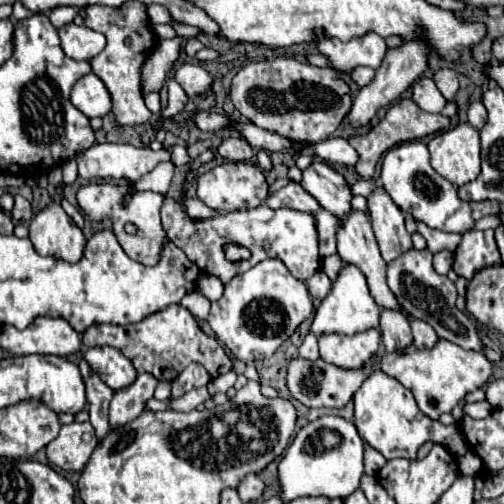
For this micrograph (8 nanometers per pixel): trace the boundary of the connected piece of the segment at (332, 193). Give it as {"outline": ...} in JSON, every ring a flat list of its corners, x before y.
{"outline":[[313,160,313,164,303,172,301,186,337,218,345,220,351,214,351,188,345,178,325,162]]}

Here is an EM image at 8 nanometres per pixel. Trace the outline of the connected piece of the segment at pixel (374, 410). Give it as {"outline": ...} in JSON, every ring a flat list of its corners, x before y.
{"outline":[[381,370,373,372,361,384,361,388,353,394,353,402,355,402,355,426,359,434,367,444,379,450,387,460,393,460,393,458,413,460,417,454,417,448,426,442,447,445,448,451,457,458,461,458,469,450,458,424,445,426,431,420,427,414,419,410,411,390,407,390,401,382,397,382,395,378,387,376]]}

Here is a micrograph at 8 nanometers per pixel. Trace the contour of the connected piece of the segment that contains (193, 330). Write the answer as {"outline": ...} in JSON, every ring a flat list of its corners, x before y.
{"outline":[[179,304,167,306,163,312,155,312,141,322,127,324,127,326,115,326,115,324,95,324,83,332,83,346,113,346,121,350,135,366,135,370,149,372,157,380,173,380,175,372,181,372,189,362,201,362,211,378,217,378,221,374,227,374,231,370,231,358,223,350,223,346,207,336,197,320,191,316,191,312]]}

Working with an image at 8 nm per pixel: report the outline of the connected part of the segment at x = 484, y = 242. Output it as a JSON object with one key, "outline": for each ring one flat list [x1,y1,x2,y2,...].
{"outline":[[493,230,465,232,461,244,457,246,457,250,453,254,455,254,453,270,455,270,455,274,463,276,465,280,471,280,473,274,485,266,501,264]]}

